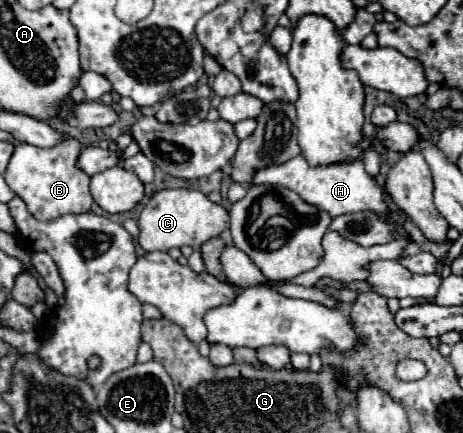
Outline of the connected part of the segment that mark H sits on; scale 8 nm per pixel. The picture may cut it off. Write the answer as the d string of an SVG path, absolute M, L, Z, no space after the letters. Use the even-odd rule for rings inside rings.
M297 155L295 159L279 165L279 167L271 165L267 169L257 171L253 183L269 183L269 185L289 187L291 191L301 195L301 199L305 199L307 203L327 211L331 217L345 215L345 213L359 213L359 211L371 211L373 215L379 215L379 217L385 217L391 213L391 209L385 201L383 189L379 187L375 177L371 177L365 171L363 161L309 167L307 161L303 159L303 155Z

